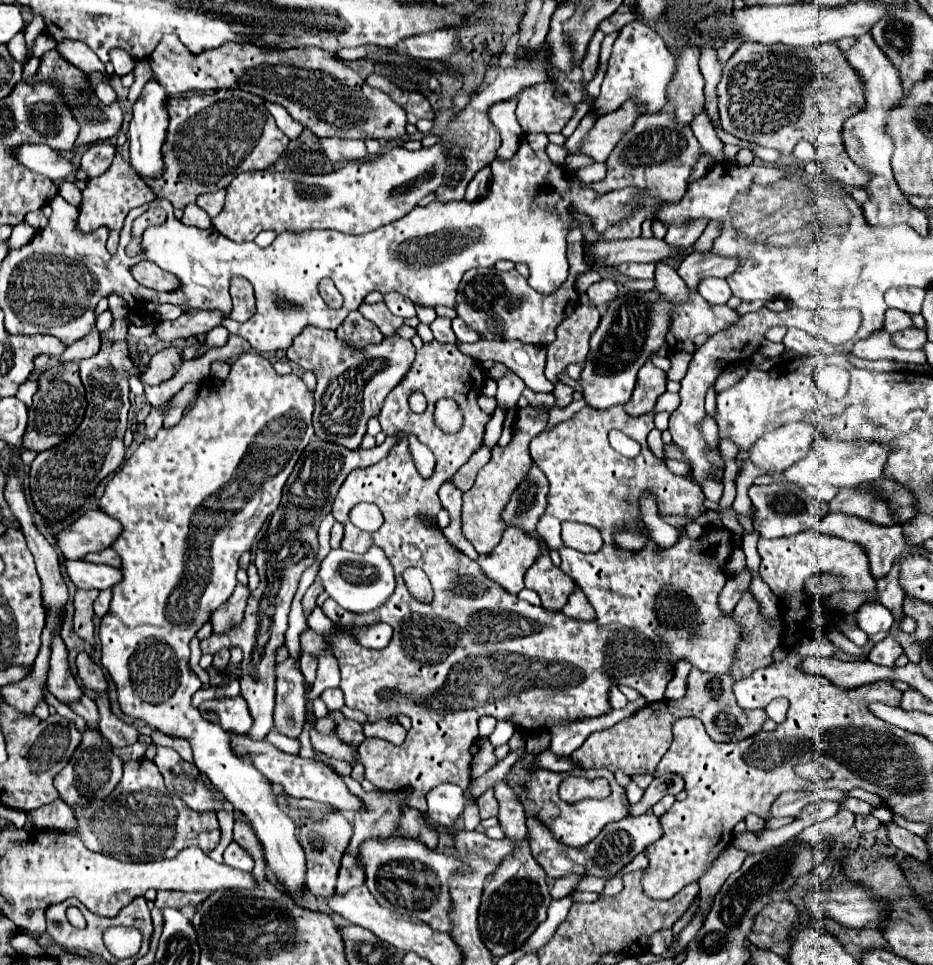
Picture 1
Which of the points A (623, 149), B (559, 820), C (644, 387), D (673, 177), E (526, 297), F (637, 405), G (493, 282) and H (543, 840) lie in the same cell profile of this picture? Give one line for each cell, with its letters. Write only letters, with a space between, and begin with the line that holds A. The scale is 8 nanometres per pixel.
A D
B
C F
E G
H

